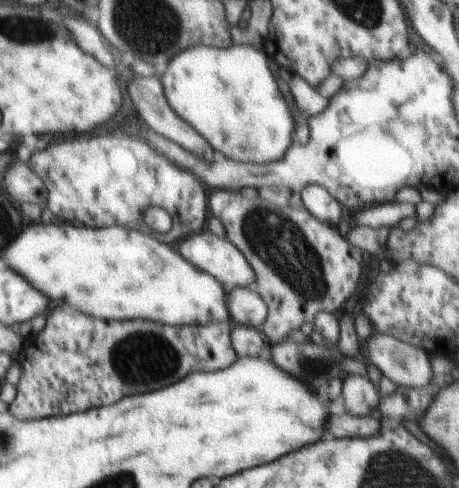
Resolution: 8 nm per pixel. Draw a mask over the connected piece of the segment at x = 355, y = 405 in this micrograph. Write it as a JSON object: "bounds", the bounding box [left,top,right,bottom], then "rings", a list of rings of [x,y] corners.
{"bounds":[343,374,379,416],"rings":[[[349,374],[343,380],[343,408],[353,416],[367,416],[377,408],[379,394],[367,378]]]}

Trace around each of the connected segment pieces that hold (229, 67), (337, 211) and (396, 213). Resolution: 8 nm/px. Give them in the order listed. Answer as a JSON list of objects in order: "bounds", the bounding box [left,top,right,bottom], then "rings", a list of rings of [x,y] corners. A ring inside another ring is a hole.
[{"bounds":[160,44,293,165],"rings":[[[249,44],[227,48],[195,45],[182,50],[160,76],[169,108],[210,146],[216,155],[263,165],[279,161],[289,149],[293,120],[265,54]]]},{"bounds":[300,184,341,225],"rings":[[[311,184],[306,185],[300,192],[300,202],[302,206],[322,222],[330,225],[337,224],[341,218],[341,208],[333,198],[327,193],[325,188]]]},{"bounds":[351,202,416,228],"rings":[[[389,202],[383,205],[371,206],[371,209],[359,210],[351,216],[351,222],[357,226],[368,228],[391,228],[397,226],[405,218],[413,217],[416,208],[412,204],[401,204],[399,202]]]}]

